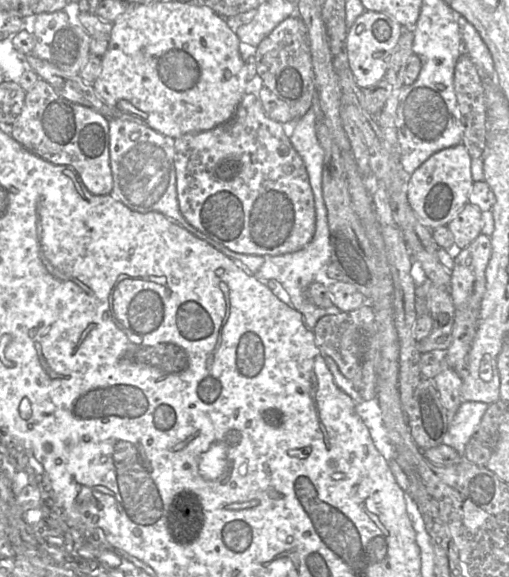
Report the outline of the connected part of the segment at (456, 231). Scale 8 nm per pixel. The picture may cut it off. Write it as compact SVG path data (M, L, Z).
M467 203L447 225L459 249L469 246L481 233L482 212Z

